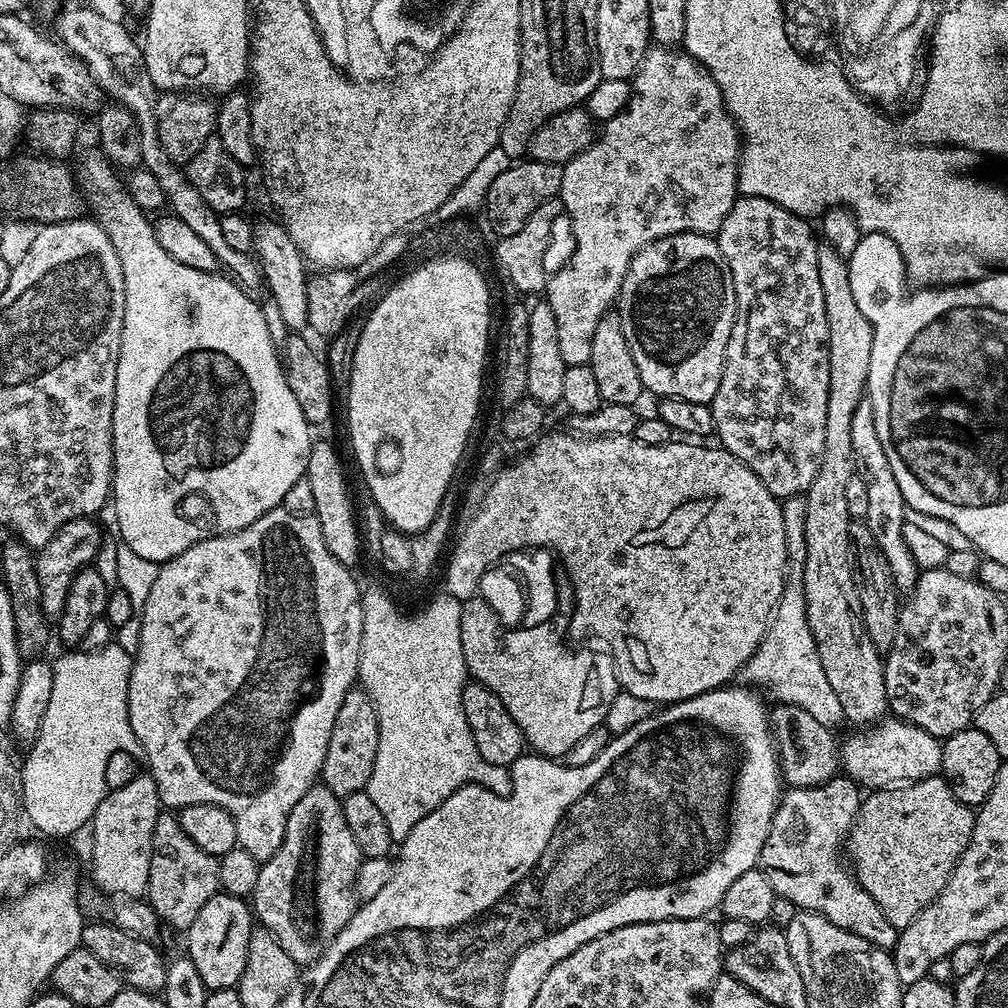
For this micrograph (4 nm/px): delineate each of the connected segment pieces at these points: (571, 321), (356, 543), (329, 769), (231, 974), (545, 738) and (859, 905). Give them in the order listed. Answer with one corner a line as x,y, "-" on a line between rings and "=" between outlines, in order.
649,47
640,69
630,81
628,105
614,118
603,121
601,130
593,139
592,145
582,150
577,156
563,165
562,186
558,193
560,201
564,203
564,212
572,219
572,253
568,261
557,272
553,271
548,278
546,302
554,312
554,322
558,324
558,347
562,358
569,364
586,364
590,358
590,338
594,338
594,330
598,322
617,303
622,286
622,278
626,278
626,270
630,262
648,245
660,236
673,236
679,232
700,232
704,236
712,236
719,232
726,214
730,214
730,206
734,206
738,189
736,179
740,173
740,153
742,151
742,137
740,129
736,127
728,108
724,105
722,90
718,90
718,82
710,73
683,50
676,48
=
317,439
308,455
306,478
314,494
314,515
320,524
326,550
338,558
338,562
356,566
360,560
360,532
356,529
356,516
352,513
352,500
348,497
348,480
344,477
344,464
336,448
328,440
=
356,686
346,694
338,718
334,718
334,730
330,730
330,742
326,746
326,758
322,762
319,779
323,787
341,798
363,792
370,782
370,770
374,770
374,758
378,754
378,714
374,702
363,688
=
221,890
217,892
202,910
198,910
198,918
194,918
194,926
186,929
188,949
186,955
194,962
194,970
198,970
198,978
202,978
205,989
236,988
242,978
242,970
246,970
246,954
250,950
250,934
254,927
254,913
247,899
230,896
=
481,598
463,601
460,609
462,610
462,618
460,619
462,658
468,667
469,677
475,683
486,686
491,692
498,694
498,698
502,698
506,710
510,710
510,718
514,718
514,722
518,722
518,726
522,730
525,745
533,753
549,758
563,758
570,750
570,746
574,746
574,742
579,742
583,736
590,734
590,730
603,725
606,710
610,710
610,702
614,702
617,692
608,692
608,690
594,690
592,692
590,690
590,692
578,694
578,692
574,692
572,674
568,678
568,672
572,672
572,670
568,670
570,664
560,664
560,668
566,668
566,670
544,670
544,668
554,668
554,666
552,664
530,664
528,662
530,656
540,658
540,648
532,648
532,646
540,644
542,638
548,644
548,660
556,660
556,656
560,660
570,658
573,649
569,645
564,645
564,640
558,633
545,630
544,626
502,628
494,610
=
837,774
826,783
813,788
789,787
781,795
770,834
762,846
758,866
764,871
766,878
770,878
770,886
774,886
776,895
790,898
790,902
794,902
798,910
816,912
834,922
834,926
842,926
842,930
850,930
858,934
858,938
866,938
866,942
874,946
891,950
896,947
897,928
892,925
890,918
886,918
882,906
878,906
878,902
874,902
874,898
870,898
870,894
866,894
866,890
856,881
841,852
848,839
848,831
852,828
856,815
860,813
861,799
862,792
856,781
844,774

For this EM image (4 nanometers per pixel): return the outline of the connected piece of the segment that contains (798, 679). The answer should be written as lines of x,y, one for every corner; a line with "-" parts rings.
806,495
789,496
780,505
782,527
786,533
786,566
784,585
776,611
768,622
764,641
756,647
738,676
745,685
757,689
772,688
776,700
786,704
797,704
806,714
818,718
826,727
835,729
836,724
845,723
842,702
830,687
826,670
822,670
822,658
818,658
818,646
814,634
810,634
810,622
806,622

